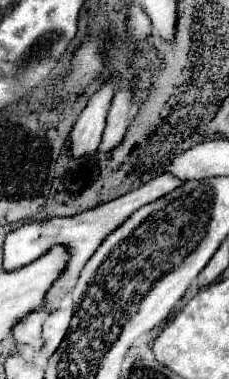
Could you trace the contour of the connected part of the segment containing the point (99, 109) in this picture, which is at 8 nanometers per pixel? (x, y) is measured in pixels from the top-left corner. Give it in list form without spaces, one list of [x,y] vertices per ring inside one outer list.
[[[104,83],[88,101],[86,109],[80,113],[72,133],[70,133],[70,157],[72,159],[86,159],[96,153],[110,101],[114,97],[114,83]]]

